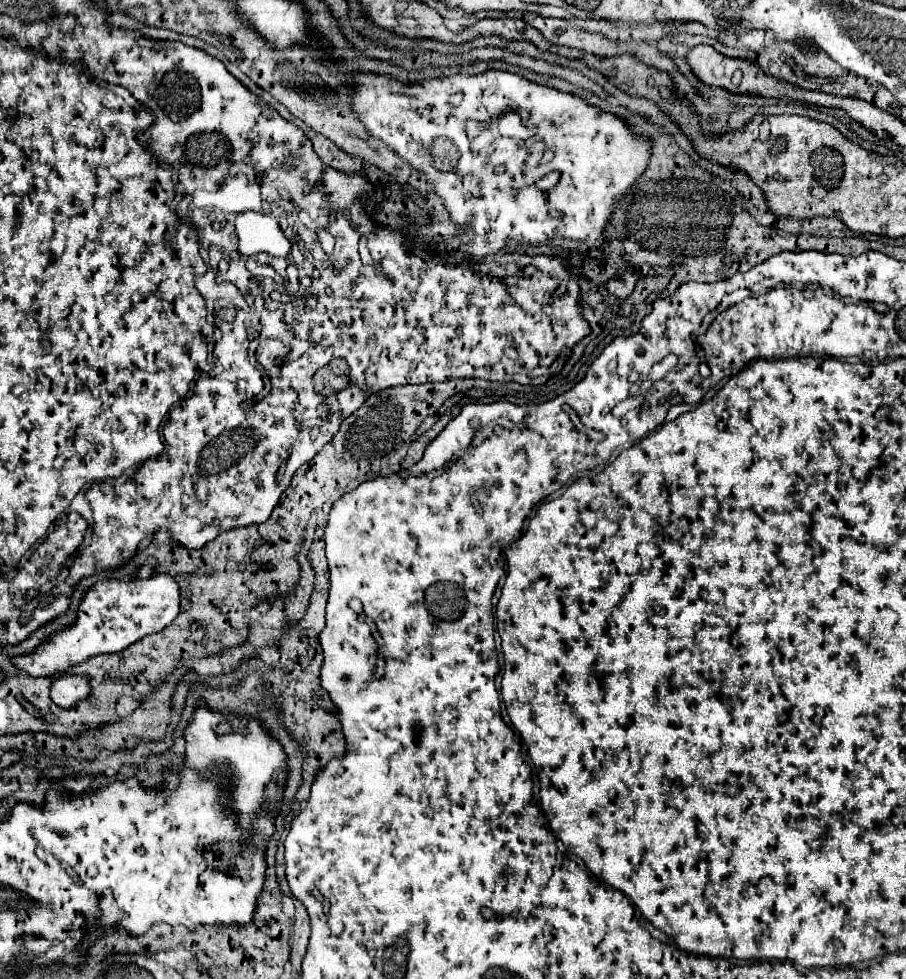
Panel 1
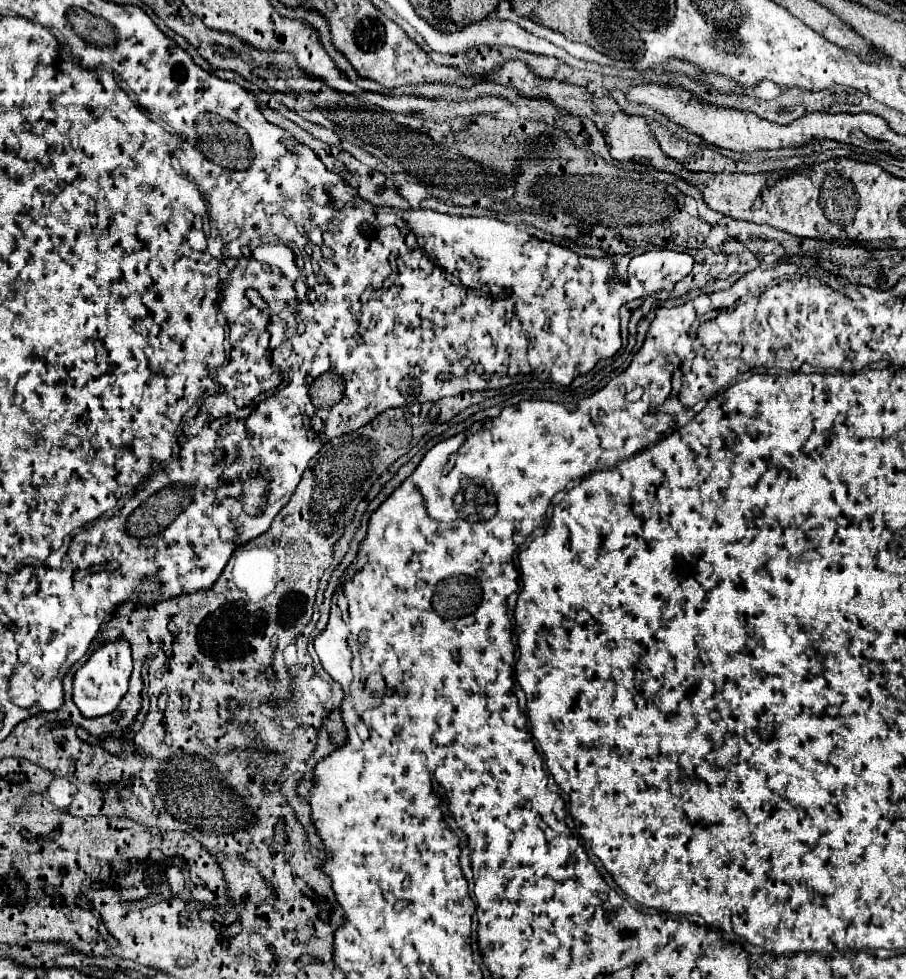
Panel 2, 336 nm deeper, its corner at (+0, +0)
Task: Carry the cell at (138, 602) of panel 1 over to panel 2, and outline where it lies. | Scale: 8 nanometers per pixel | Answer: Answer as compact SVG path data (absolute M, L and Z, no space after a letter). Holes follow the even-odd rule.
M118 639L114 643L100 645L84 663L84 667L78 669L74 675L74 703L80 709L80 713L84 717L102 717L112 713L118 707L124 693L128 691L130 673L132 673L132 657L128 643Z

